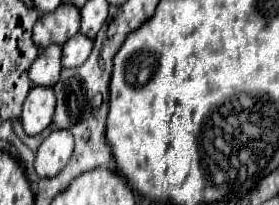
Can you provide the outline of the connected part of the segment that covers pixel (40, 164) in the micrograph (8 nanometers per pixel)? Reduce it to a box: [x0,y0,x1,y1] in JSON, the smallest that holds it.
[35,129,73,177]

